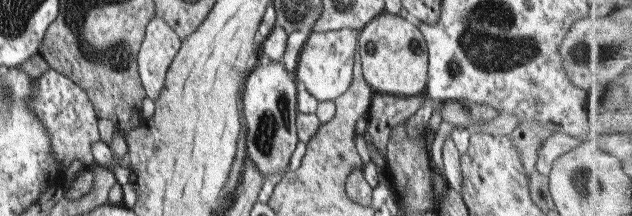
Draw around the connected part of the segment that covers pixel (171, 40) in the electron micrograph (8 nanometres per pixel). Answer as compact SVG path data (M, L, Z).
M155 16L149 21L138 52L138 73L140 74L143 88L146 90L146 96L153 101L161 94L165 86L167 71L181 45L180 36L162 18Z

